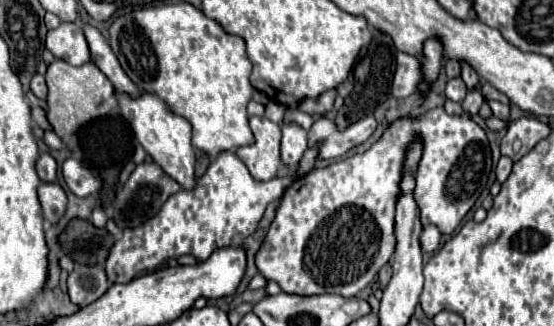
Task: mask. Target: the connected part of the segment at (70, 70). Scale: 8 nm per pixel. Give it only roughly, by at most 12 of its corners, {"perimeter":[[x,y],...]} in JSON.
{"perimeter":[[93,65],[47,67],[47,119],[77,149],[77,131],[117,107]]}

